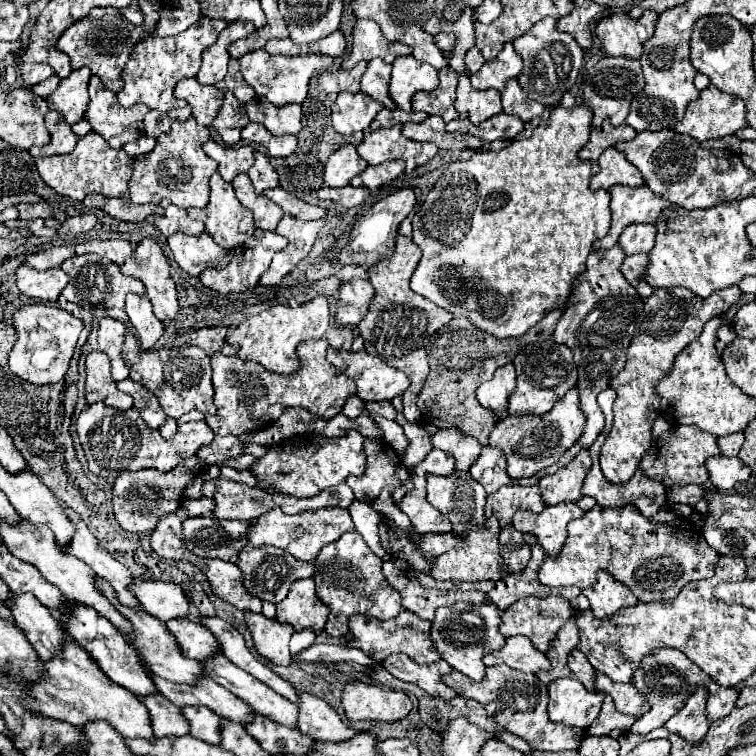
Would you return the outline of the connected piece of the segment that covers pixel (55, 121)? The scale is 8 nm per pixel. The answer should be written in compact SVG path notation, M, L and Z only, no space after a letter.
M48 111L46 113L46 129L50 131L50 143L46 147L32 147L30 155L32 157L46 157L46 155L66 155L72 153L78 135L70 129L70 125L64 121L64 117L58 111Z

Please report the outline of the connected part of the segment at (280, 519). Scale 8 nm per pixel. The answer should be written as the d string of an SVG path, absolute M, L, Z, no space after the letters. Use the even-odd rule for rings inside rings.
M272 509L256 519L256 523L250 525L246 539L252 547L280 547L288 551L292 557L302 561L314 561L320 549L332 541L338 541L344 531L352 531L352 519L346 509L320 509L320 511L304 511L298 515L286 515L280 513L280 509Z

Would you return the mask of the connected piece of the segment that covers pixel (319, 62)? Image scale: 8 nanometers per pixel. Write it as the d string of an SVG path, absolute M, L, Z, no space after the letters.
M266 49L246 53L240 57L240 73L246 83L256 91L258 97L266 97L272 105L284 107L290 103L302 103L309 92L310 81L333 65L333 58L327 55L307 54L302 56L270 55Z

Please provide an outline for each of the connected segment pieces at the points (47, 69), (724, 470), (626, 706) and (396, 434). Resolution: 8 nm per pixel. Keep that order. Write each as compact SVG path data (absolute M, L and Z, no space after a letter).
M18 61L18 69L20 69L22 81L26 85L36 85L36 83L48 79L50 75L54 75L54 69L46 63L22 63L22 61Z
M710 457L706 461L708 473L710 473L710 481L716 489L720 491L730 491L734 489L736 483L748 481L752 475L752 469L746 467L738 457Z
M598 673L596 677L596 687L608 695L612 695L616 709L620 713L628 713L634 717L642 717L644 713L650 711L650 703L636 691L634 683L614 683L610 681L610 677Z
M370 415L376 423L378 423L378 427L382 429L382 433L384 433L384 441L394 449L394 451L400 451L400 449L406 449L408 447L408 441L406 441L406 435L404 435L404 431L402 431L402 427L396 423L396 421L388 421L388 419L384 419L382 415Z

